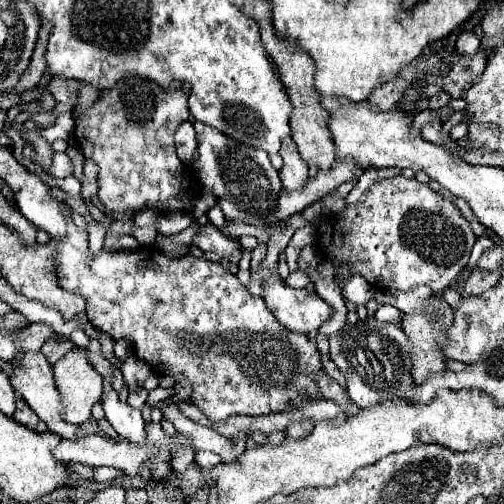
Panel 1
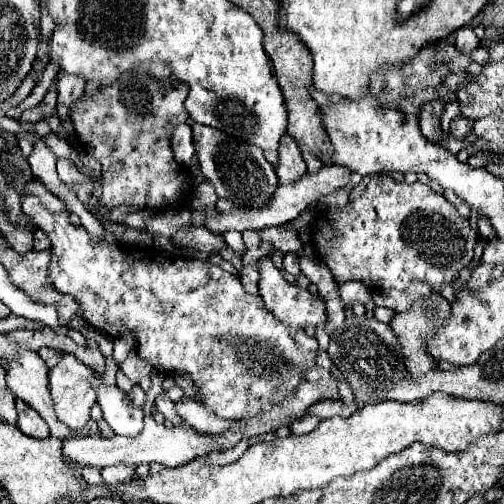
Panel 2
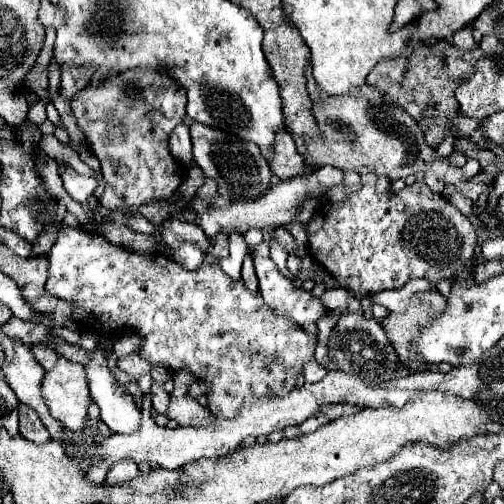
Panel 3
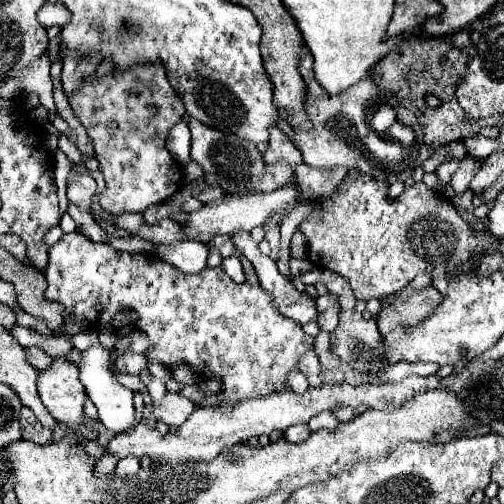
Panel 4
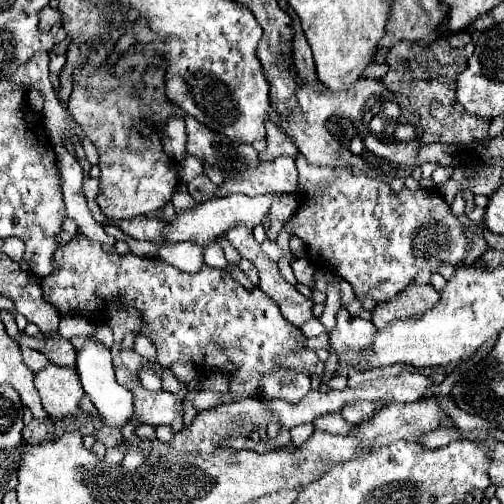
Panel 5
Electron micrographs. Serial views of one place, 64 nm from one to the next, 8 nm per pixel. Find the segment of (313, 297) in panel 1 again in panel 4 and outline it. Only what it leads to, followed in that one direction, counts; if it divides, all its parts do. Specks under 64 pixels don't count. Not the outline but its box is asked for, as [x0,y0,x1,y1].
[232,232,318,324]

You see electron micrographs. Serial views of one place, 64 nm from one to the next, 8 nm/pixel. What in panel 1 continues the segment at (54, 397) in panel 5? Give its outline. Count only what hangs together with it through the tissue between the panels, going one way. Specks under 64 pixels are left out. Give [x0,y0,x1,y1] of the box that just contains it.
[54,350,102,426]

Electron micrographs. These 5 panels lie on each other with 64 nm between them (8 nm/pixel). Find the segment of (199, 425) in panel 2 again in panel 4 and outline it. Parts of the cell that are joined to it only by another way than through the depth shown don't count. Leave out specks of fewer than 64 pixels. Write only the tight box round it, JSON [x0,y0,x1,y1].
[150,392,196,426]

